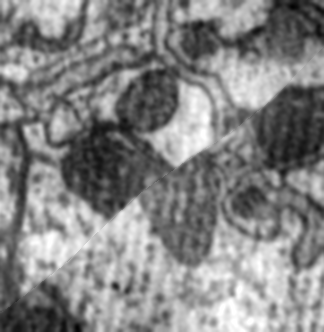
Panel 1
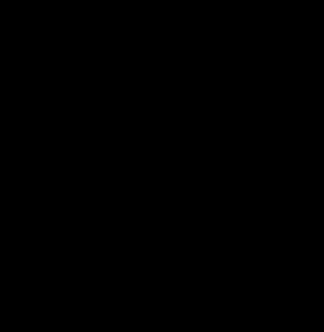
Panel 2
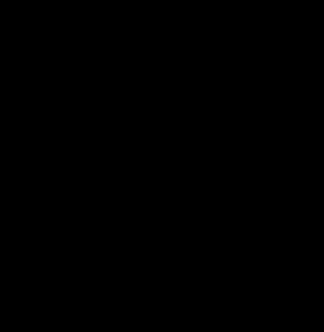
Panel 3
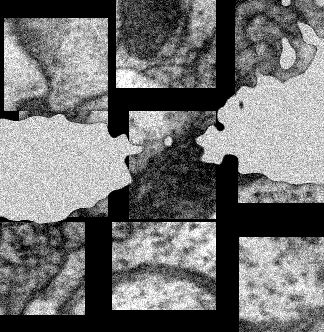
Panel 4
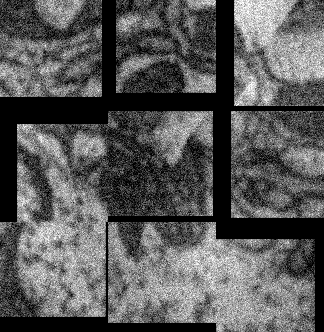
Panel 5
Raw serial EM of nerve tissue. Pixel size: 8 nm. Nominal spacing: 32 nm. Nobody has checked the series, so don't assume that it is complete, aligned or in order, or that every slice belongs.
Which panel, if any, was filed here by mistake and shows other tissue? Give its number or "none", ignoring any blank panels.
none

